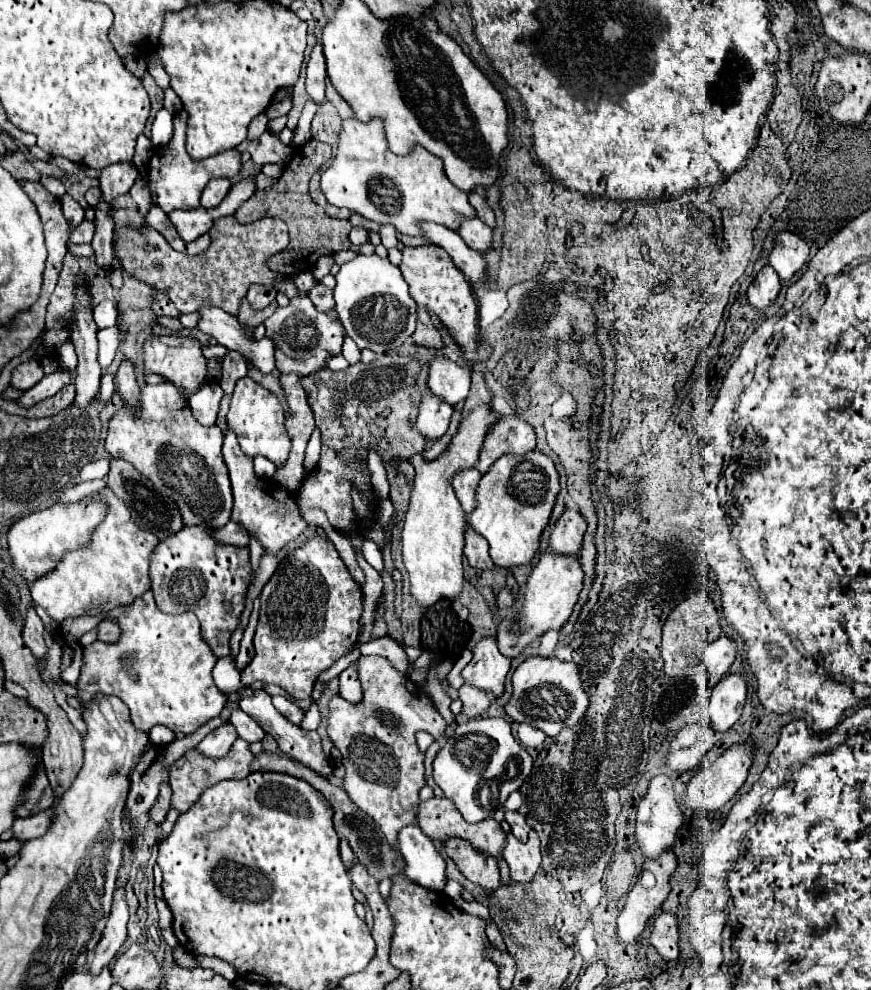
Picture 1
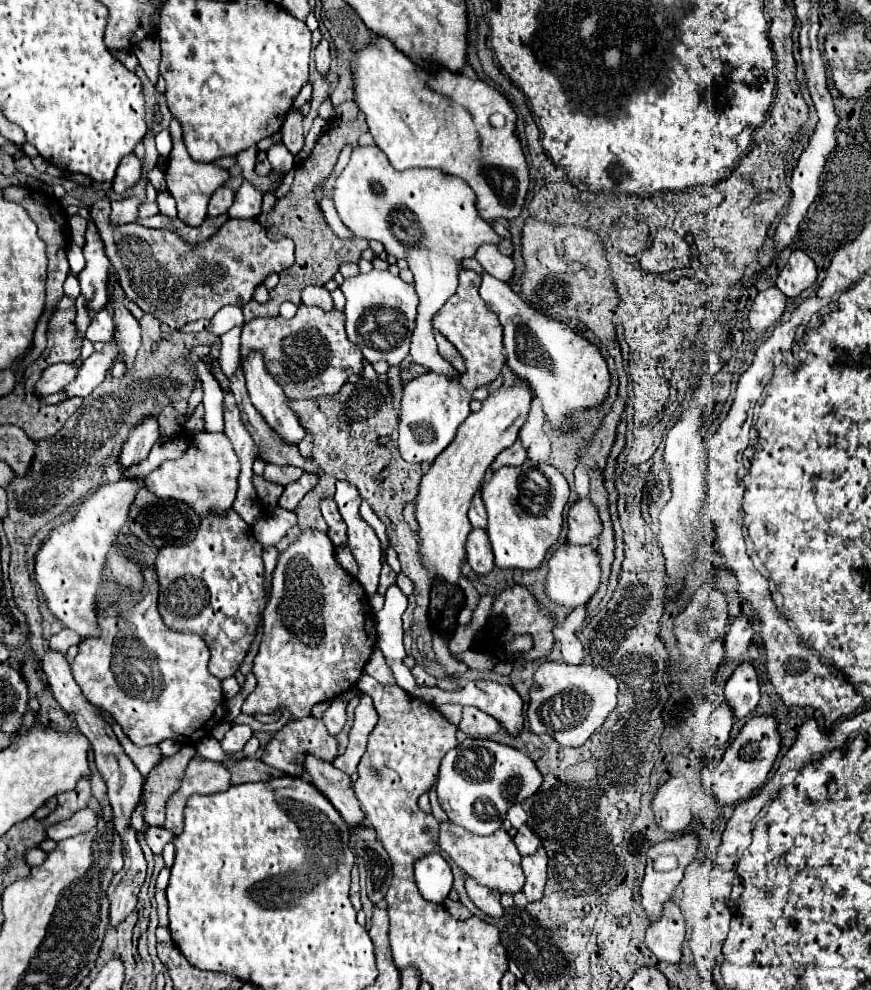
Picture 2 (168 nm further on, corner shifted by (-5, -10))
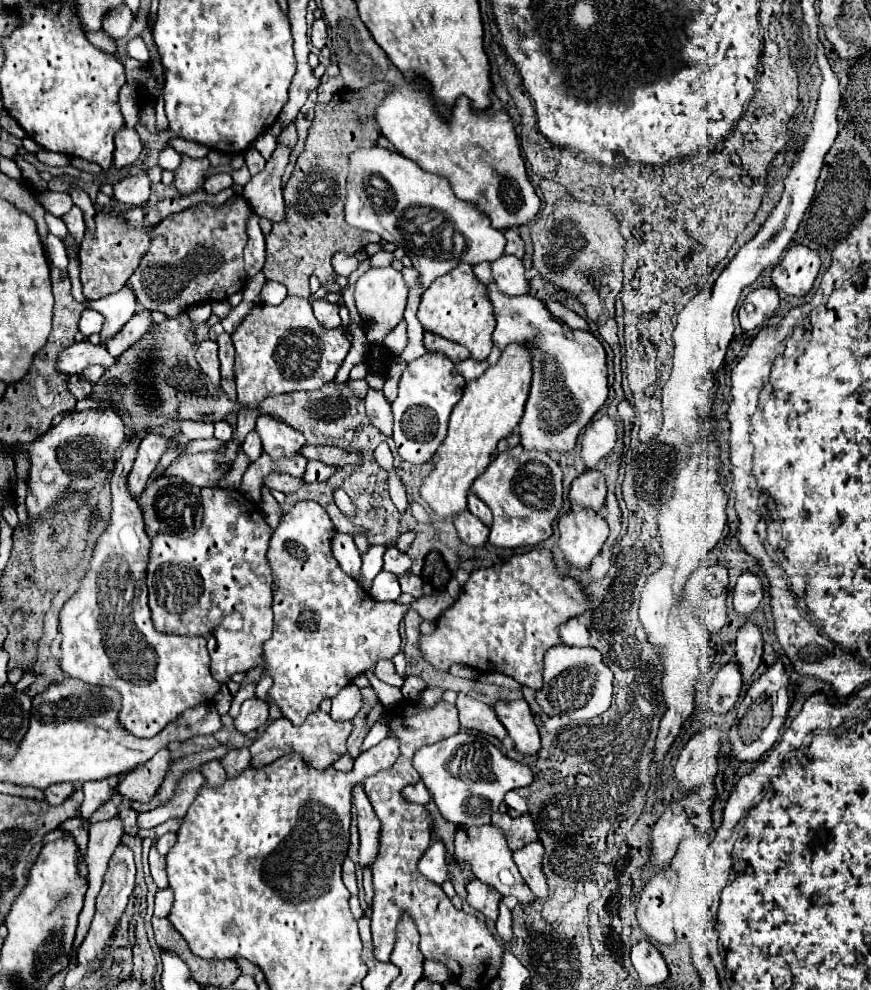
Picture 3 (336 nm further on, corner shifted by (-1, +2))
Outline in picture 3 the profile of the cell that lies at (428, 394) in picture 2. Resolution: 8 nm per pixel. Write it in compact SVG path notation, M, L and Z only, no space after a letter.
M425 353L423 357L407 363L401 381L399 381L399 395L391 403L391 411L395 417L395 431L393 441L397 453L415 465L423 465L431 461L437 453L439 445L447 437L447 421L453 405L463 395L465 379L455 371L455 365L435 353Z

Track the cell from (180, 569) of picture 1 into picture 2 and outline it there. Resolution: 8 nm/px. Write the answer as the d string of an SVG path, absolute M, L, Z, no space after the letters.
M231 509L225 517L209 515L201 519L197 535L191 543L183 547L163 547L159 549L155 571L159 577L159 613L165 625L173 631L183 633L199 633L209 651L209 671L217 679L225 679L235 675L241 661L245 659L249 645L255 637L255 627L261 619L261 611L265 609L265 587L263 587L263 561L261 561L263 547L253 537L253 531L245 521Z

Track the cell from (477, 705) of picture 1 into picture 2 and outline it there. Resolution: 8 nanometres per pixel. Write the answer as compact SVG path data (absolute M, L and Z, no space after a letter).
M463 707L459 729L471 737L493 737L499 731L499 721L477 707Z

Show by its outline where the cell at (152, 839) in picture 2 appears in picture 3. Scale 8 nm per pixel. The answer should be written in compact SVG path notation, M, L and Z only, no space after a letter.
M125 801L119 805L119 813L117 817L123 821L123 831L125 835L135 835L137 833L137 811L131 809L131 805Z

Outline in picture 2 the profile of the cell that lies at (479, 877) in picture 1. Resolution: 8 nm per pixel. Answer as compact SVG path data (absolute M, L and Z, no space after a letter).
M467 877L465 881L467 887L467 895L471 897L471 901L487 915L491 917L501 917L503 915L503 907L499 903L501 893L497 889L487 889L485 885L479 885L477 881L471 881L471 877Z

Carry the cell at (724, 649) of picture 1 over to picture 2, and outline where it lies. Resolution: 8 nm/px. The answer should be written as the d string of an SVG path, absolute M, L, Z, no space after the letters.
M747 617L735 619L723 641L723 649L725 649L723 661L731 663L731 661L739 659L749 649L751 639L753 639L753 629L751 629L749 619Z

